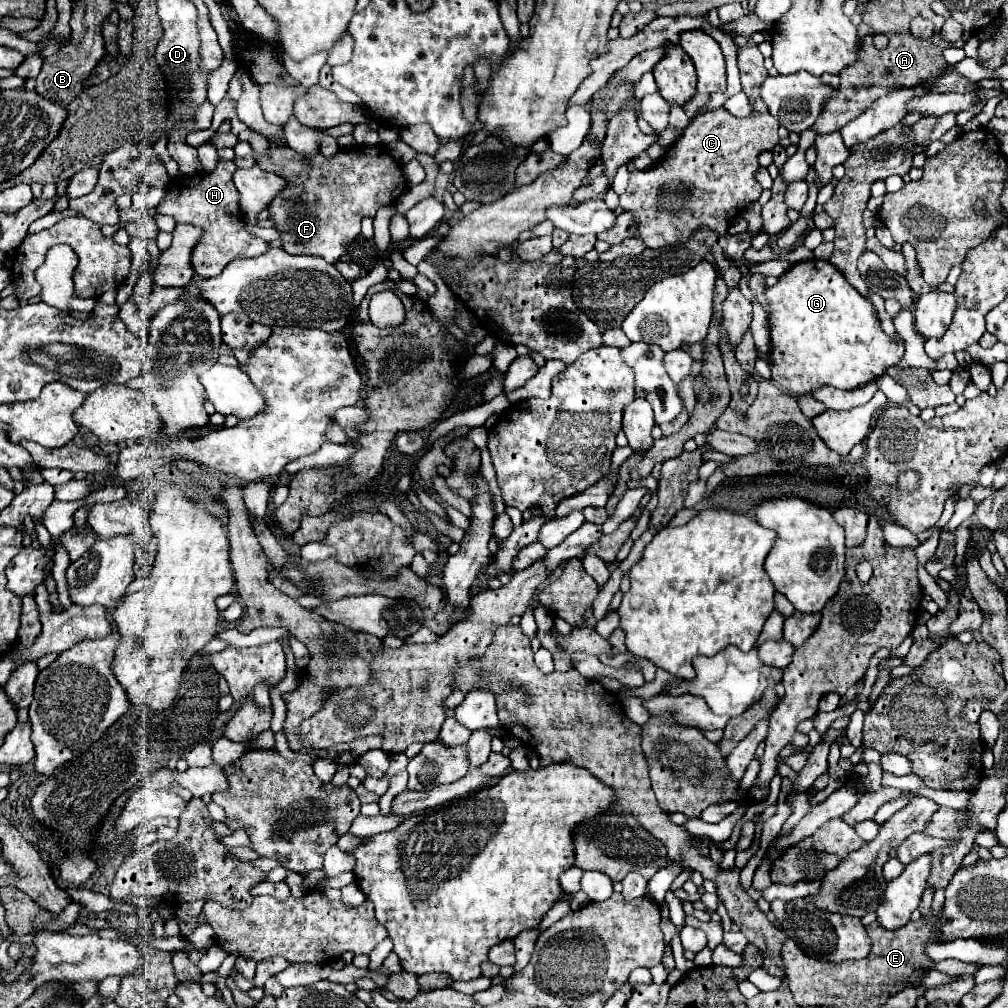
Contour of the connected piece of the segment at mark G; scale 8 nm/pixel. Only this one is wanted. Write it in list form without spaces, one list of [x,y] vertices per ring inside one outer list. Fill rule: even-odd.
[[[807,260],[807,262],[797,262],[793,264],[781,278],[775,286],[769,286],[767,288],[767,298],[771,300],[771,314],[769,314],[769,328],[771,328],[771,374],[773,378],[785,388],[789,390],[793,396],[803,396],[803,394],[809,394],[811,388],[815,386],[821,386],[821,384],[829,384],[829,386],[835,386],[835,388],[841,388],[841,390],[853,390],[857,386],[863,386],[875,378],[879,378],[883,374],[883,370],[891,364],[897,364],[903,356],[903,342],[895,342],[891,340],[889,336],[883,334],[881,330],[881,324],[879,324],[879,318],[877,318],[877,312],[873,308],[873,304],[869,300],[865,300],[855,288],[851,288],[851,284],[847,284],[845,276],[829,262],[825,260]]]

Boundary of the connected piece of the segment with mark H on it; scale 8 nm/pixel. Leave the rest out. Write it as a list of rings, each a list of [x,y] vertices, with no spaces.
[[[219,160],[213,174],[201,174],[197,178],[183,180],[181,184],[173,186],[167,192],[167,196],[161,200],[161,204],[157,206],[159,214],[169,214],[177,222],[197,224],[205,230],[203,240],[193,248],[193,254],[191,254],[193,270],[195,270],[195,274],[199,274],[203,278],[221,274],[223,268],[239,256],[259,256],[259,254],[267,252],[267,248],[269,248],[269,244],[265,240],[249,236],[243,228],[241,210],[237,204],[237,188],[231,180],[233,172],[235,172],[233,162]]]

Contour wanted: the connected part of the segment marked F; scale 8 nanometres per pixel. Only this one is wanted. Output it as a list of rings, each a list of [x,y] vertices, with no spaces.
[[[269,144],[267,154],[257,154],[255,158],[259,168],[271,170],[287,180],[287,186],[271,200],[267,210],[271,214],[269,220],[275,224],[275,230],[279,232],[281,248],[289,254],[315,254],[323,256],[327,262],[339,260],[349,252],[353,240],[359,236],[361,218],[373,218],[379,208],[389,206],[405,192],[405,178],[401,166],[397,164],[395,168],[395,160],[381,146],[351,146],[345,150],[339,148],[335,156],[327,158],[321,152],[305,156],[283,144]]]

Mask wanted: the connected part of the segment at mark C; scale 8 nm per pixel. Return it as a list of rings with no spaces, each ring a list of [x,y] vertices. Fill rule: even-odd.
[[[757,44],[743,46],[737,54],[737,63],[741,75],[742,91],[755,102],[757,116],[755,118],[735,118],[727,110],[713,110],[707,114],[701,114],[691,120],[691,124],[685,128],[683,136],[667,148],[665,156],[655,164],[651,170],[635,170],[629,172],[629,186],[625,194],[621,194],[621,208],[633,216],[631,236],[641,238],[647,248],[663,248],[669,244],[683,244],[687,242],[693,232],[701,228],[711,228],[717,234],[727,234],[729,222],[741,214],[741,206],[749,206],[761,196],[761,184],[755,180],[755,174],[759,170],[757,156],[763,150],[773,150],[773,146],[779,142],[777,128],[779,122],[767,112],[765,104],[759,100],[759,88],[761,80],[767,78],[767,70],[763,68],[763,56],[757,48]]]

